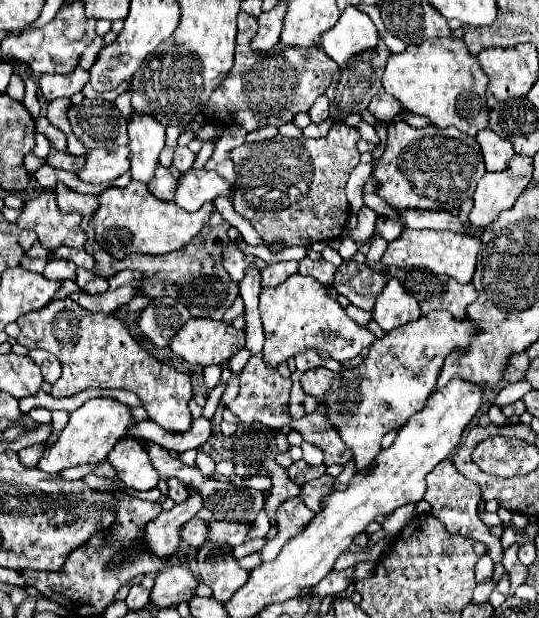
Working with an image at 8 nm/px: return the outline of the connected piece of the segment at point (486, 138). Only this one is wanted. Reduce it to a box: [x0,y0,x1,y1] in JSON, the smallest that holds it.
[476,130,514,170]

